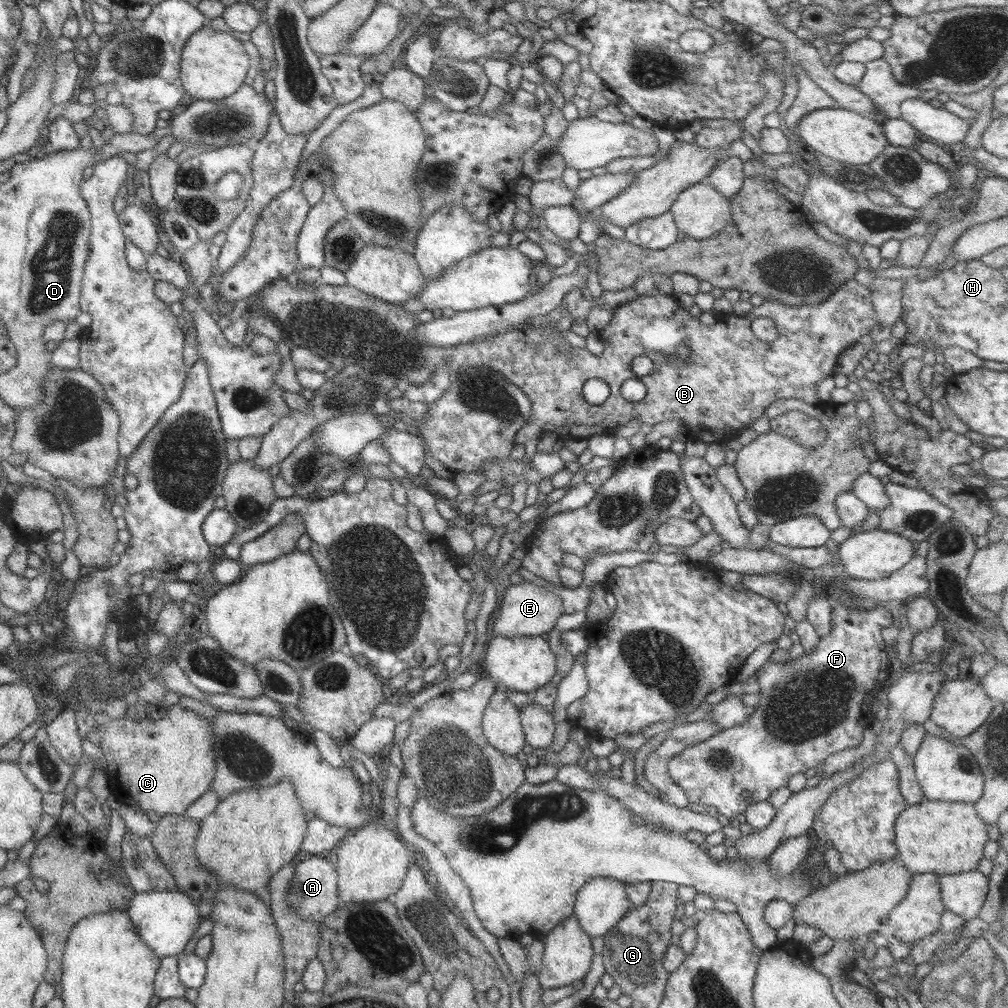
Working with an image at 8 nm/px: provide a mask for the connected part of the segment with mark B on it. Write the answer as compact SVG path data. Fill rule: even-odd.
M277 279L276 281L265 285L262 290L259 290L254 297L249 299L249 304L250 310L263 313L264 315L272 318L272 320L275 320L280 327L284 339L290 345L307 349L324 361L329 362L330 371L338 371L343 369L343 367L349 367L359 371L365 370L375 373L393 373L397 380L405 381L407 383L415 383L415 385L425 383L425 381L429 380L429 377L433 375L433 371L435 371L437 367L441 367L441 365L445 365L445 369L449 371L449 376L453 375L453 373L461 373L461 371L465 371L465 369L473 367L487 367L493 371L497 371L499 375L505 377L505 380L517 386L517 388L528 398L529 404L531 404L529 420L527 420L527 423L521 426L521 429L517 430L514 434L514 444L524 444L527 440L539 439L542 434L541 428L543 428L545 424L551 424L551 416L553 416L553 412L557 412L557 414L559 414L559 416L557 416L557 422L559 422L559 418L561 418L561 422L563 422L565 426L571 426L571 424L575 424L575 426L591 426L591 424L595 424L595 426L601 426L601 428L604 428L607 433L617 430L619 426L624 426L624 424L635 417L637 418L637 423L639 425L646 424L651 426L661 421L677 419L683 423L683 426L697 428L697 432L701 432L701 430L709 430L709 432L713 432L713 430L717 430L717 432L719 432L719 430L721 430L721 432L723 432L723 430L725 430L727 434L731 434L731 432L735 432L735 430L750 427L757 418L764 414L765 407L769 406L769 404L776 400L794 398L795 400L801 401L805 404L815 405L819 401L819 397L817 397L817 393L815 393L815 384L817 384L819 380L823 380L823 378L833 374L833 365L835 365L837 356L839 356L841 351L851 345L854 345L858 339L865 339L867 332L869 332L869 330L877 324L877 319L873 313L872 303L870 300L869 286L865 287L864 285L857 283L854 279L845 281L845 283L839 285L839 287L837 287L837 289L835 289L829 297L825 298L825 301L813 304L812 306L786 306L781 302L764 301L760 306L751 308L751 312L747 312L747 314L743 314L741 316L735 316L734 313L730 312L727 324L715 322L712 326L700 323L698 319L695 319L695 317L692 317L687 311L678 307L673 296L662 295L653 297L637 297L632 302L627 302L614 309L613 315L611 315L612 319L609 323L596 332L603 345L602 353L599 356L589 354L584 348L572 347L570 345L567 346L567 352L560 352L557 348L551 347L551 342L545 338L545 335L547 334L541 334L539 330L535 330L533 326L529 326L527 324L523 324L519 328L503 330L503 332L499 332L495 336L488 336L484 339L471 341L469 343L461 343L455 346L429 346L427 342L417 338L417 334L415 334L415 327L417 327L417 323L419 322L413 318L413 314L402 310L397 305L382 302L381 300L372 298L371 296L367 297L365 294L361 293L360 290L347 285L329 286L329 284L325 283L316 283L312 286L308 286L307 284L300 283L300 281L297 281L295 284L289 284L283 279ZM760 316L770 318L773 321L777 331L777 338L775 338L775 340L771 342L763 342L753 336L750 329L750 322L754 318ZM634 356L648 356L652 363L652 370L646 376L638 377L639 382L643 382L646 388L646 394L645 397L641 399L641 402L632 403L624 401L623 398L621 398L619 387L624 380L627 380L630 377L636 377L631 371L631 359ZM588 378L596 378L609 385L609 396L601 402L600 405L589 404L589 402L585 402L585 400L583 400L583 396L581 396L581 385L583 384L583 381Z

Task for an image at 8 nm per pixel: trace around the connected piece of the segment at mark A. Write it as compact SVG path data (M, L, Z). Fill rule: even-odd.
M311 855L307 860L300 861L295 866L289 888L285 892L285 903L293 907L299 917L313 919L320 923L338 907L339 897L337 897L335 870L335 866L331 865L327 858Z

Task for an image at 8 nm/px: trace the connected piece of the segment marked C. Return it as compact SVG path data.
M179 703L167 706L155 721L145 718L135 722L124 715L119 719L99 718L85 739L101 748L105 760L103 772L111 788L110 801L143 810L153 824L163 815L183 815L185 809L209 789L215 775L211 719L193 713L192 709L181 709Z

